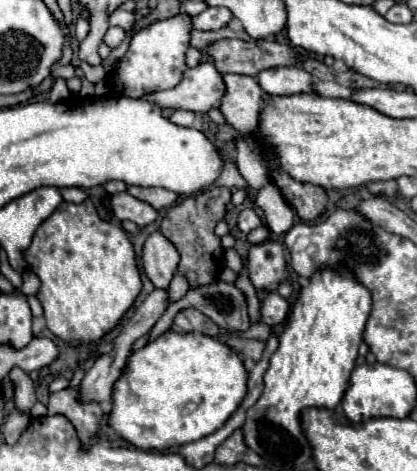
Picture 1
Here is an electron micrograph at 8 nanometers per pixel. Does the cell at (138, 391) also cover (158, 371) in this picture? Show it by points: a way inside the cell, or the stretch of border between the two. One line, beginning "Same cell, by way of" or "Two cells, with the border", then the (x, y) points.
Same cell, by way of (142, 391)

